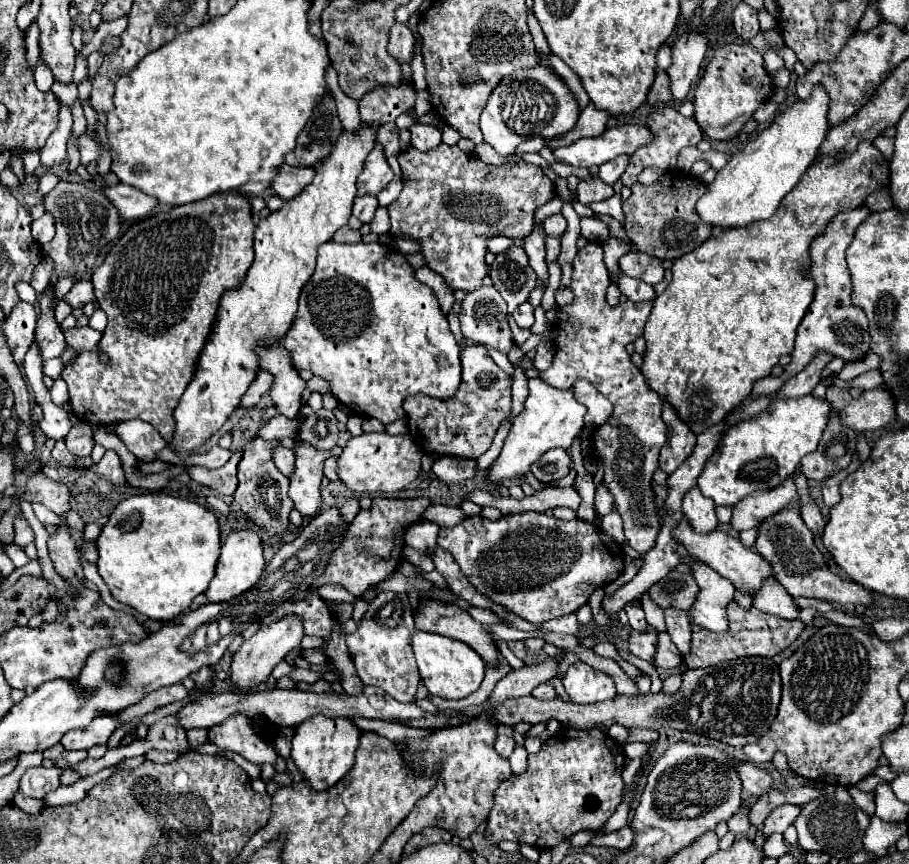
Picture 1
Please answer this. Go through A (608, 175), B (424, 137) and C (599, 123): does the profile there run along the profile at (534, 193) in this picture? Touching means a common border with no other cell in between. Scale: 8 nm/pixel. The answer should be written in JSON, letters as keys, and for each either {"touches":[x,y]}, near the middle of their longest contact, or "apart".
{"A":"apart","B":{"touches":[425,151]},"C":"apart"}

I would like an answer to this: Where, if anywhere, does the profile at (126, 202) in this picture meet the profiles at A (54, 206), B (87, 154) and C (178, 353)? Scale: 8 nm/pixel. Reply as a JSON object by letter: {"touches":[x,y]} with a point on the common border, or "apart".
{"A":{"touches":[112,203]},"B":"apart","C":{"touches":[145,217]}}

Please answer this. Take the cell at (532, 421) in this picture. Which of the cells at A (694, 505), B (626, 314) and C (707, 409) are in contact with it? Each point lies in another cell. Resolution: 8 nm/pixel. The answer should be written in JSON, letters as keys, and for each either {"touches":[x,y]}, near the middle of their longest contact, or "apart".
{"A":"apart","B":{"touches":[553,384]},"C":"apart"}

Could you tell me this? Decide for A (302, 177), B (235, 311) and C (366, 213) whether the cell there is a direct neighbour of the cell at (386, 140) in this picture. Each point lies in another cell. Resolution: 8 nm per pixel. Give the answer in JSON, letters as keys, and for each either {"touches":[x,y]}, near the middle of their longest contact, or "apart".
{"A":"apart","B":{"touches":[375,135]},"C":"apart"}

